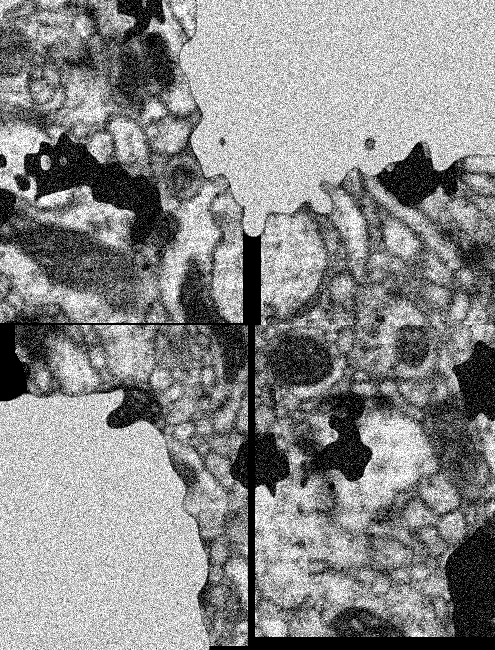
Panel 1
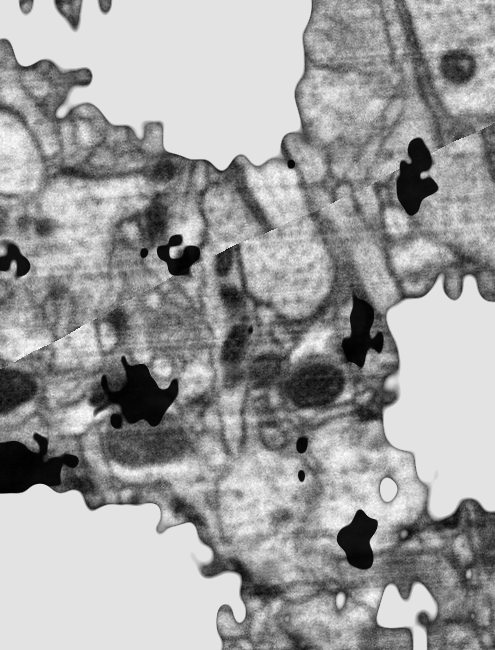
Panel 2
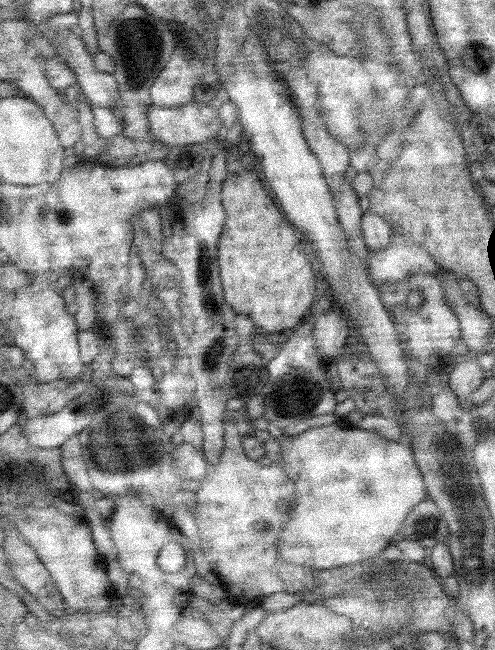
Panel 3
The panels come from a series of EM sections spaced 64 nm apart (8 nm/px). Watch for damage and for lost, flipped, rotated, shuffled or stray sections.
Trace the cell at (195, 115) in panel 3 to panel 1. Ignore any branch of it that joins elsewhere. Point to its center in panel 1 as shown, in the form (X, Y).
(168, 137)

